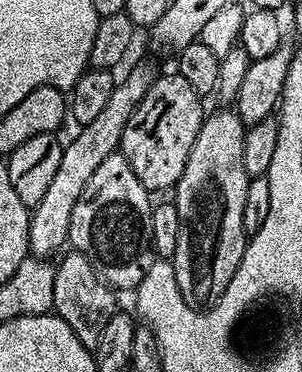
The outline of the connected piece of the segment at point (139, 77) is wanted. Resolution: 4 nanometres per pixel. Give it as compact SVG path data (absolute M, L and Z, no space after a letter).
M136 67L125 79L116 84L114 93L110 93L110 102L98 113L98 118L83 124L72 140L64 143L62 161L58 165L58 173L54 173L54 181L50 181L50 189L46 189L46 197L31 208L28 221L28 250L36 257L52 257L52 254L68 243L70 229L70 213L74 213L74 204L82 197L82 189L86 189L86 181L94 174L94 169L106 161L106 157L117 154L122 133L126 129L126 121L138 109L142 97L152 88L154 72L148 67Z

